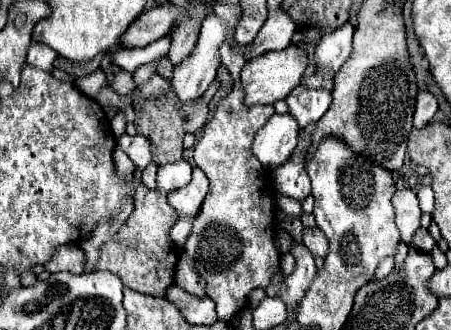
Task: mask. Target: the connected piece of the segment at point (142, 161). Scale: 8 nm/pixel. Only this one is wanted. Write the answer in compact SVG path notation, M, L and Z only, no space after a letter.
M128 134L120 136L118 138L118 146L130 156L134 166L140 168L140 170L144 170L152 162L150 142L144 136L140 136L140 134L136 134L136 136L128 136Z

